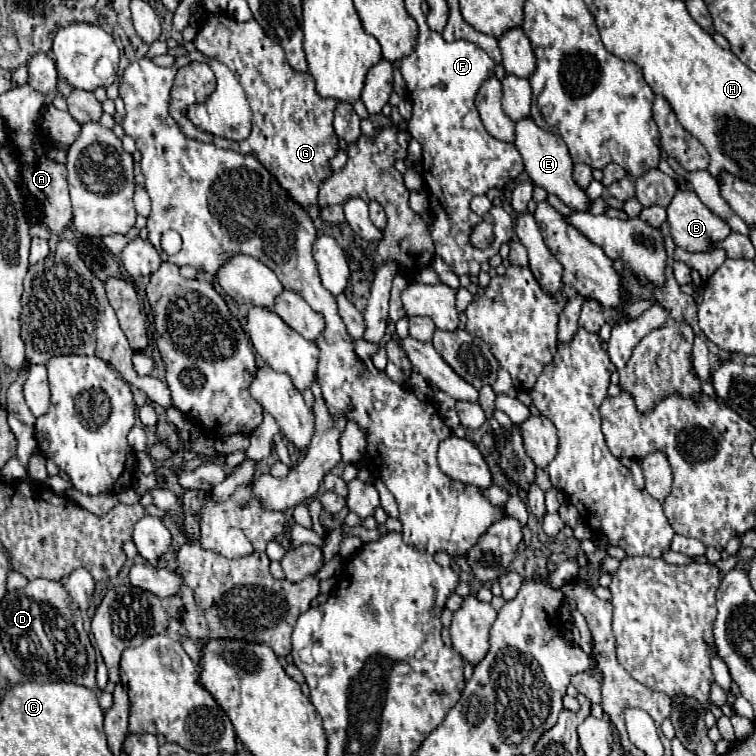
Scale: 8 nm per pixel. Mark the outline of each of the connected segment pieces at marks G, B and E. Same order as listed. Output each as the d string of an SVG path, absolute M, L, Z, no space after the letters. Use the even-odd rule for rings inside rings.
M207 13L193 43L203 55L225 63L235 73L247 93L255 119L251 119L253 129L245 141L229 141L221 137L213 139L213 135L199 131L197 127L193 127L191 121L185 121L185 117L181 115L181 109L189 103L195 103L197 99L185 97L183 87L173 87L171 117L179 123L179 129L189 139L215 143L223 149L253 155L255 159L259 159L259 163L267 167L267 171L271 171L271 175L281 183L283 189L289 191L289 195L297 203L301 203L303 207L317 203L317 187L325 177L329 177L329 159L337 155L337 135L333 131L333 109L337 101L323 99L317 93L315 81L309 73L297 73L295 69L291 69L279 43L267 37L267 33L259 27L259 23L255 23L255 19L239 23L227 13ZM297 91L301 91L301 95L295 95Z
M687 189L687 191L677 191L673 201L667 207L667 221L671 227L671 237L675 241L677 247L689 251L689 253L707 253L711 251L713 243L719 243L723 239L727 239L727 235L731 233L729 225L719 219L717 215L713 215L703 203L701 199L695 195L695 191Z
M525 117L525 119L515 121L515 147L519 149L525 171L535 185L547 189L551 195L557 195L563 203L567 203L569 207L573 207L577 211L587 209L589 199L587 199L585 191L573 183L573 177L571 177L573 163L571 163L565 143L563 143L563 139L559 139L559 135L549 133L547 129L541 129L531 117Z

